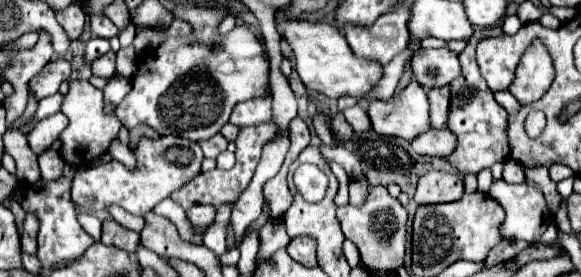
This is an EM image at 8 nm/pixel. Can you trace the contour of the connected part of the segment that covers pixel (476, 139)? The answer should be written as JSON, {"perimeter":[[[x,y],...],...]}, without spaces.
{"perimeter":[[[477,28],[473,38],[467,42],[465,50],[459,54],[461,62],[461,76],[451,84],[451,114],[447,128],[457,136],[459,146],[457,150],[447,158],[453,166],[457,166],[463,174],[477,174],[483,168],[491,168],[495,162],[505,162],[509,158],[509,142],[507,142],[507,110],[497,104],[493,98],[493,92],[487,90],[487,82],[479,74],[479,66],[475,62],[475,48],[483,38],[501,36],[503,28]]]}

